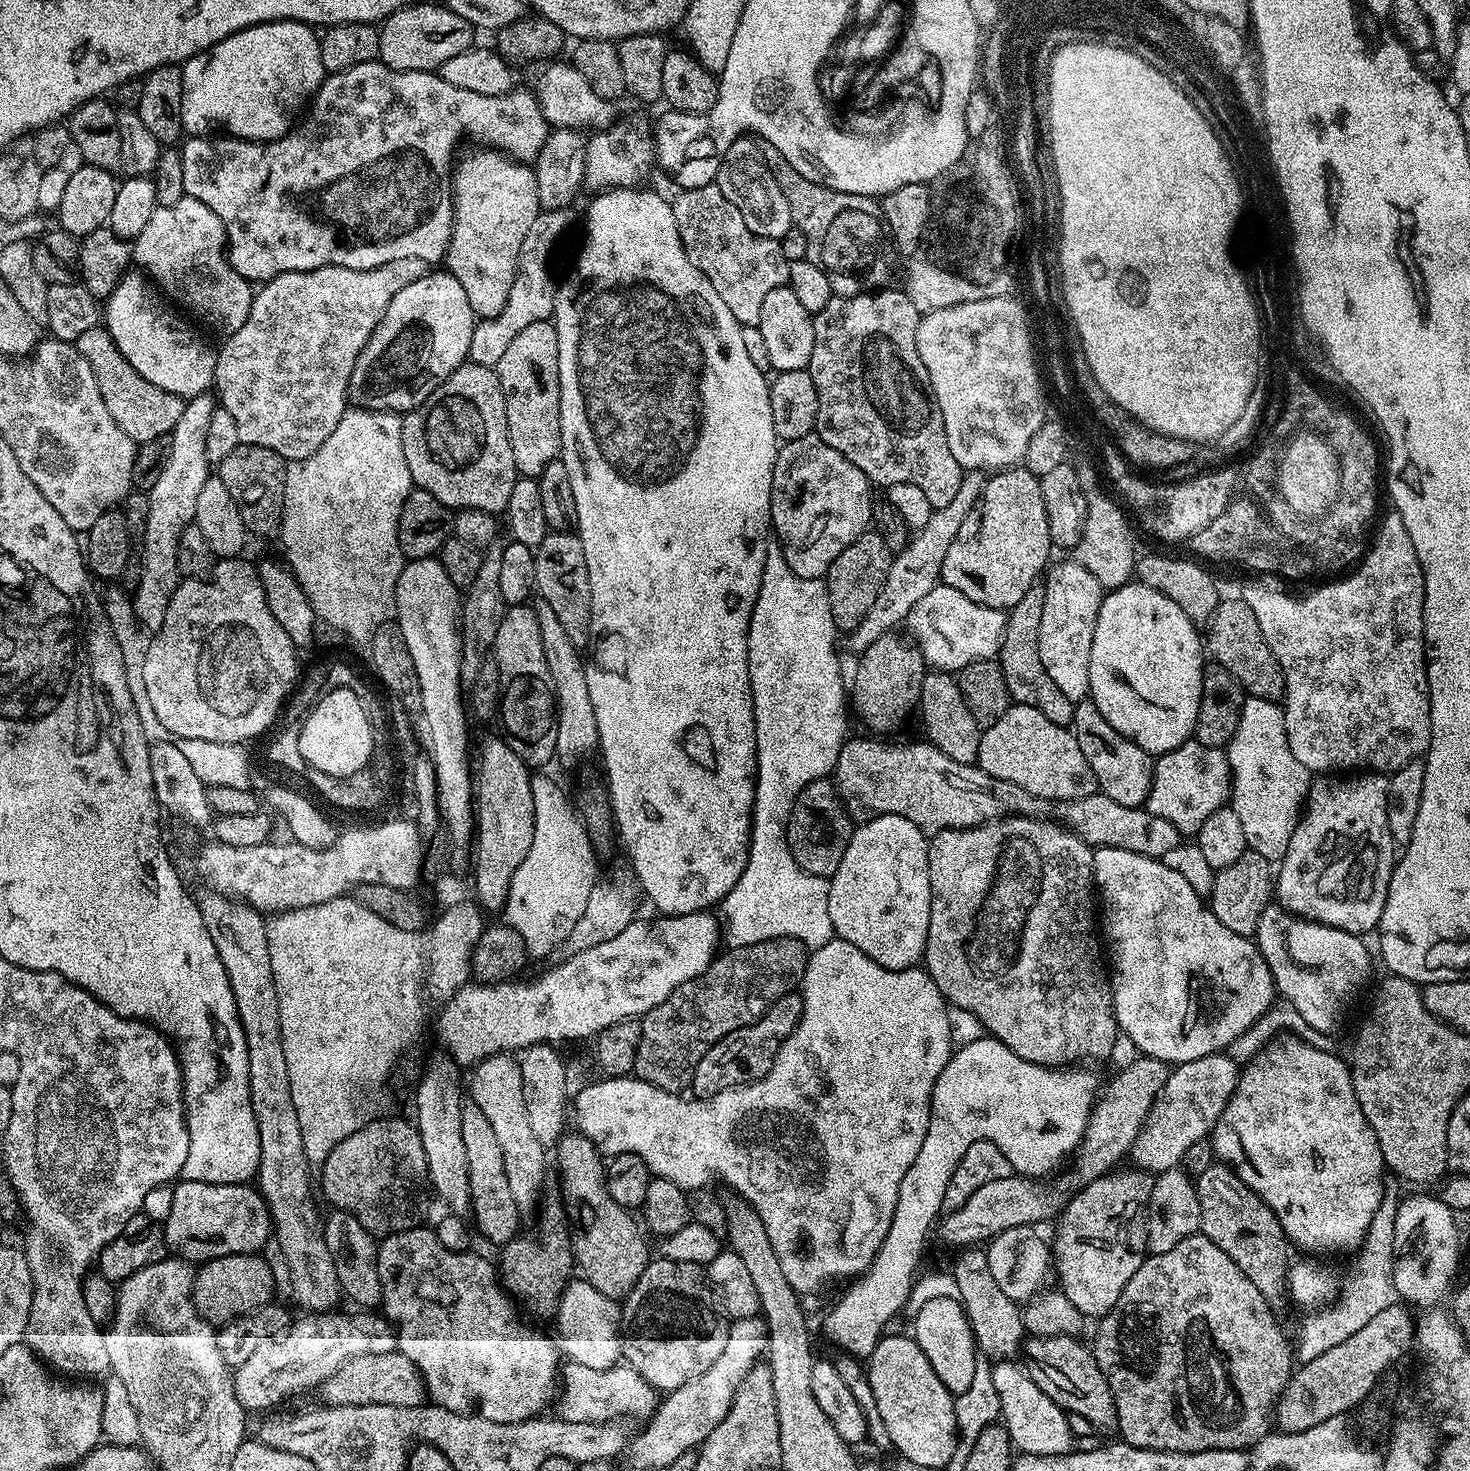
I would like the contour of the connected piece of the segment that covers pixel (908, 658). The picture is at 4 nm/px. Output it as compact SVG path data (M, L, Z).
M895 631L886 633L874 646L859 653L856 664L856 704L860 712L876 728L892 728L908 711L920 702L920 686L924 683L926 665L924 655L915 643L896 636Z

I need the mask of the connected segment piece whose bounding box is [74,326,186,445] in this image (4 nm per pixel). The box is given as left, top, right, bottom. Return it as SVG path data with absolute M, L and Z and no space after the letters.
M97 326L86 330L74 342L82 358L90 362L90 370L94 370L94 378L98 382L98 390L102 394L102 402L106 402L106 410L110 410L110 418L122 426L122 430L135 440L137 445L150 442L159 436L167 436L172 427L182 418L182 410L186 403L185 397L175 396L158 386L154 382L146 382L126 358L116 349L116 343L110 338L107 328Z

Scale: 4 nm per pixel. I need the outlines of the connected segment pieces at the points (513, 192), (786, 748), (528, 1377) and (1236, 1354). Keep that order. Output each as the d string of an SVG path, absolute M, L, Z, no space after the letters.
M480 146L477 149L477 152L468 152L464 157L461 155L454 164L452 174L452 237L448 243L446 268L454 278L458 278L458 283L462 285L462 290L466 290L466 298L470 298L470 306L475 310L477 317L487 318L496 316L502 310L502 306L506 306L506 302L510 298L511 287L514 286L516 272L520 268L520 251L522 250L522 242L526 242L526 230L530 230L534 218L540 216L542 209L538 198L536 173L527 163L513 160L511 156L495 151L487 146Z
M769 543L764 557L762 582L758 585L756 601L750 609L748 617L748 678L750 681L750 703L754 706L754 718L756 719L756 805L750 810L748 865L746 870L740 872L738 882L724 895L722 901L722 909L724 908L722 936L729 949L745 948L763 940L777 940L780 936L789 936L800 940L805 948L815 950L834 938L830 922L830 906L828 905L829 881L822 876L811 876L808 872L803 872L800 869L800 864L792 853L792 847L788 845L788 824L792 821L792 811L802 790L810 782L827 777L835 769L838 754L844 749L844 742L850 736L848 708L844 705L844 676L840 673L840 660L836 657L836 636L838 637L838 629L834 622L834 614L830 610L830 598L825 581L823 579L798 578L798 574L794 574L794 570L790 570L779 543Z
M423 1227L411 1228L405 1232L396 1232L393 1236L383 1237L379 1241L376 1257L378 1258L380 1285L384 1291L382 1297L383 1315L398 1329L398 1351L406 1358L410 1358L410 1362L414 1362L414 1366L424 1378L426 1392L431 1401L446 1410L457 1412L460 1416L475 1414L499 1424L520 1424L524 1420L534 1420L541 1414L547 1413L544 1411L547 1410L548 1403L551 1400L555 1401L558 1396L558 1377L562 1372L562 1363L560 1364L560 1356L562 1360L561 1345L555 1339L552 1341L546 1333L535 1332L530 1325L523 1324L516 1317L515 1310L504 1301L505 1293L498 1283L498 1268L495 1263L492 1265L484 1256L472 1256L473 1254L468 1252L446 1250L446 1246L442 1246L442 1242L436 1239L435 1231L424 1231Z
M1203 1234L1187 1236L1178 1242L1178 1246L1170 1246L1165 1252L1156 1250L1138 1266L1138 1274L1126 1282L1126 1290L1122 1290L1122 1298L1106 1315L1099 1317L1096 1328L1096 1341L1090 1347L1102 1374L1106 1374L1106 1382L1110 1382L1110 1394L1114 1394L1116 1407L1116 1428L1120 1432L1119 1439L1135 1448L1149 1448L1158 1452L1205 1452L1206 1450L1241 1450L1251 1449L1263 1436L1268 1435L1274 1424L1274 1413L1280 1396L1294 1373L1292 1366L1292 1348L1288 1345L1288 1336L1282 1325L1276 1321L1277 1313L1258 1294L1258 1286L1234 1266L1230 1254L1226 1250L1218 1250L1210 1238Z

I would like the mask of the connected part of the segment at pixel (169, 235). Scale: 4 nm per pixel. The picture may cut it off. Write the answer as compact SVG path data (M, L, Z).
M191 198L174 202L174 206L165 208L158 206L154 214L150 214L150 222L146 222L142 234L138 234L132 244L132 259L159 285L165 297L171 298L181 309L189 308L198 319L205 320L214 331L231 334L240 329L242 322L246 322L250 314L254 288L228 259L224 227L218 214L214 214L210 206Z

